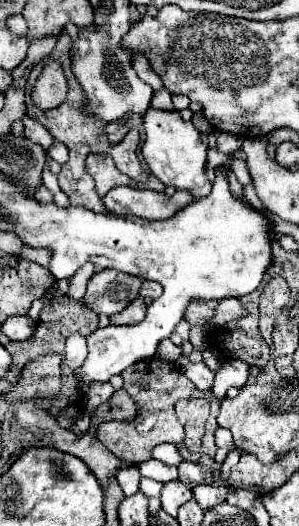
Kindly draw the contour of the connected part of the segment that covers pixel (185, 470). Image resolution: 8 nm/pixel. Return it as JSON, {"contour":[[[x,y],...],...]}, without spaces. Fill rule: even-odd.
{"contour":[[[183,460],[178,465],[179,477],[189,489],[197,485],[209,485],[213,481],[211,472],[206,472],[204,467],[198,463]]]}

